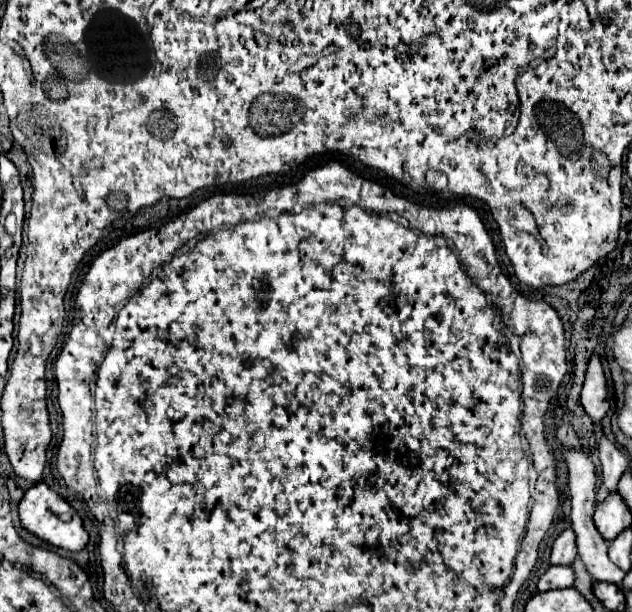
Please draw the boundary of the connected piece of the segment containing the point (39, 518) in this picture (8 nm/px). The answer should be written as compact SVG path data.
M45 482L35 484L33 488L29 488L25 492L25 496L19 502L19 518L21 518L21 526L25 530L29 530L31 534L35 534L37 538L57 546L57 548L65 548L71 552L79 552L87 546L87 532L83 528L81 518L77 516L77 512L57 494L53 492Z

